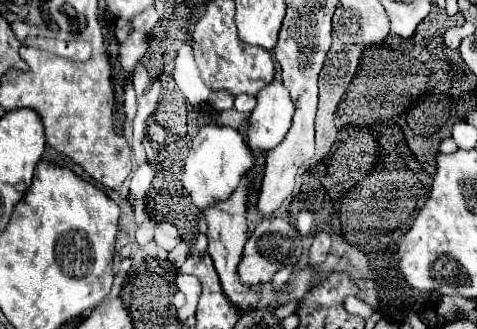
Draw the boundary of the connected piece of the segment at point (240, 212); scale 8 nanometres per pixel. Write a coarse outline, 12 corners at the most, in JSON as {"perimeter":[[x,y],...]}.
{"perimeter":[[242,177],[230,199],[206,209],[208,253],[226,297],[244,313],[258,297],[236,265],[248,239]]}

